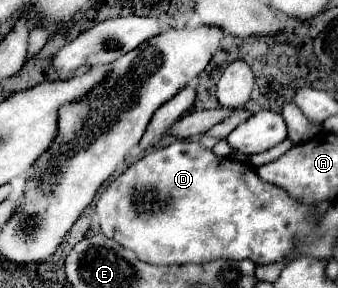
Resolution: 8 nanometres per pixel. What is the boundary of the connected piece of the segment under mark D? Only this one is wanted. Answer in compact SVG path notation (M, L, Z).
M175 141L155 149L123 175L119 175L97 199L97 217L101 231L135 251L137 259L153 265L185 265L205 263L211 259L251 259L253 263L275 263L293 253L301 237L309 237L309 225L319 217L311 215L311 207L295 203L283 189L263 183L253 165L245 165L231 157L217 157L211 149L203 149L197 141Z

